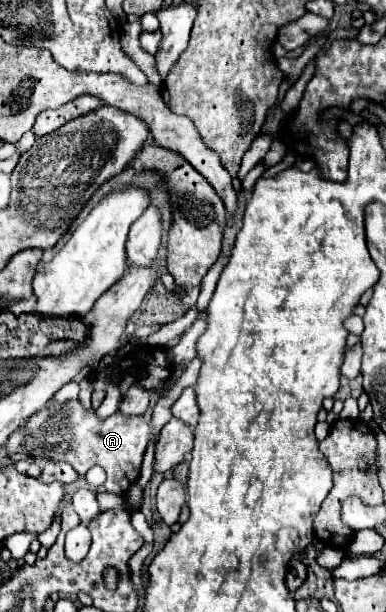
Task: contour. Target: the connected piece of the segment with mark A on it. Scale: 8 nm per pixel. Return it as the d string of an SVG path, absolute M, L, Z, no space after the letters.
M77 398L67 400L65 404L51 404L45 406L41 412L33 414L23 426L23 450L31 458L39 460L53 460L53 462L67 462L77 470L81 476L91 466L101 466L109 476L105 482L107 492L125 494L131 484L135 484L143 454L147 448L149 438L149 424L143 416L125 416L123 412L115 412L105 420L99 420L93 408L85 408Z

